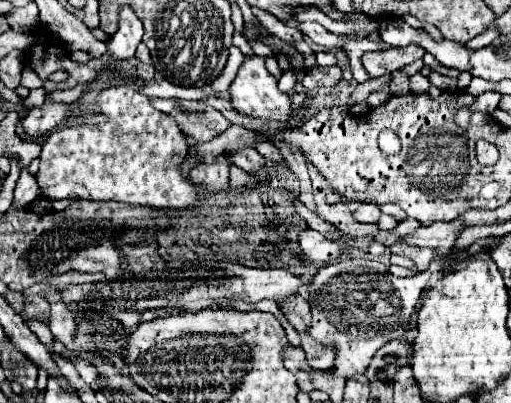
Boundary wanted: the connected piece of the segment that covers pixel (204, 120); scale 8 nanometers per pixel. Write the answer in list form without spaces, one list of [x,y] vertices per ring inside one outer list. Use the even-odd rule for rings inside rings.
[[[207,106],[207,110],[203,112],[178,113],[175,120],[184,134],[197,139],[199,143],[211,141],[230,125],[229,121],[211,106]]]

